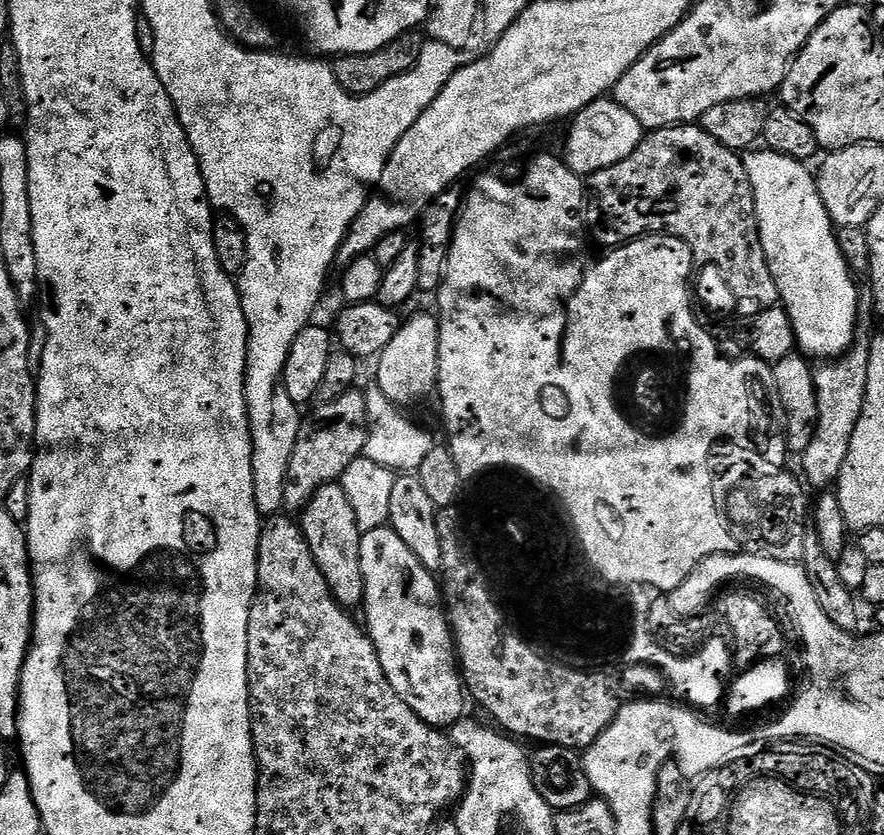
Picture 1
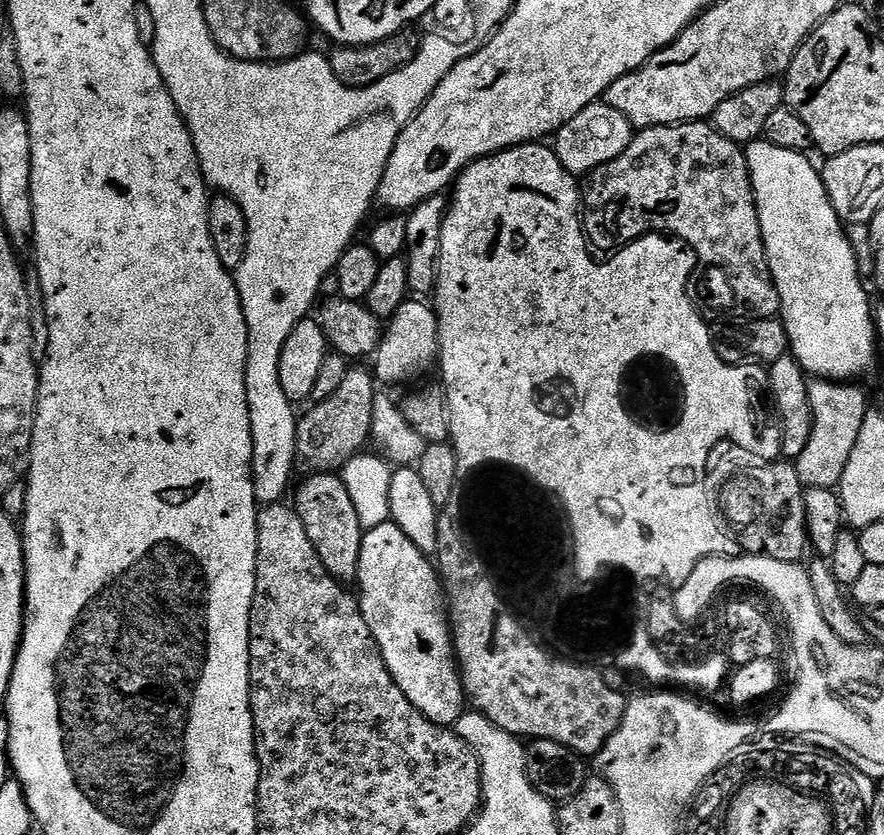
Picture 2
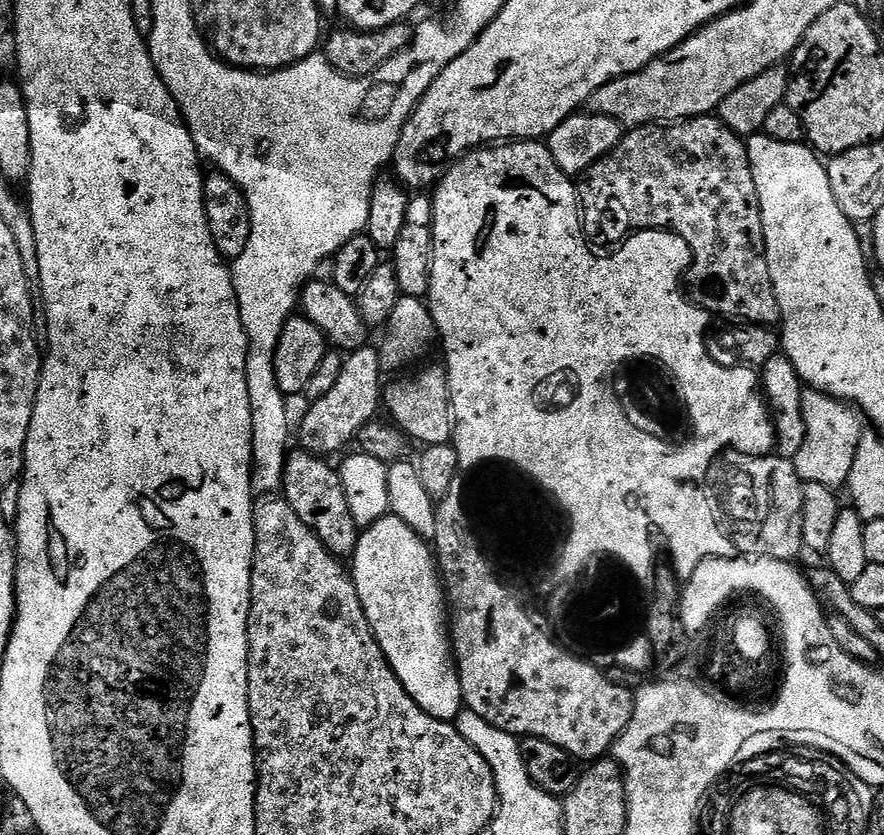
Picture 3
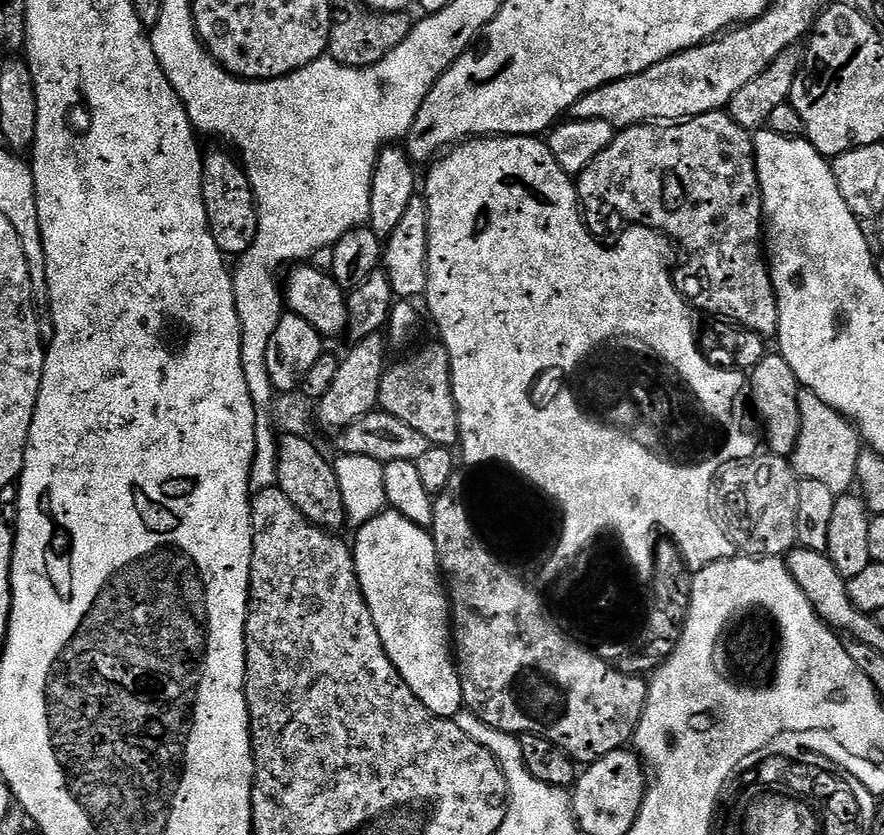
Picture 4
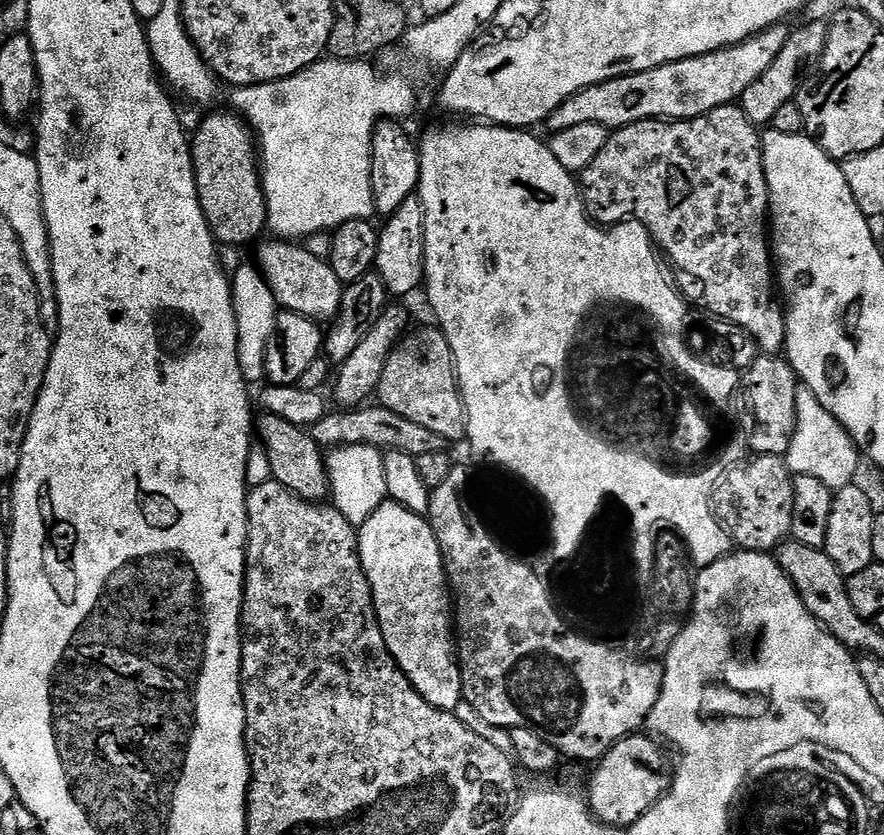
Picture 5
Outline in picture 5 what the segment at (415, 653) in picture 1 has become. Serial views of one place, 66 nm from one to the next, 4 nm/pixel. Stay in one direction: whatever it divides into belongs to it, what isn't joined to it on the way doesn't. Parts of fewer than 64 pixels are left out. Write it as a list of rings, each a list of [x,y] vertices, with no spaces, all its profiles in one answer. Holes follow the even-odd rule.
[[[386,502],[382,506],[378,506],[378,510],[374,510],[374,514],[370,514],[370,518],[366,518],[364,524],[359,525],[358,539],[360,542],[360,561],[364,567],[366,578],[370,582],[372,601],[376,607],[376,617],[380,623],[382,634],[386,638],[386,646],[390,650],[390,654],[396,659],[397,666],[408,675],[408,681],[416,687],[418,694],[422,694],[422,698],[426,698],[426,702],[430,702],[435,708],[442,708],[445,710],[456,709],[462,702],[464,691],[462,690],[462,678],[460,677],[458,656],[454,651],[454,604],[450,599],[448,578],[444,574],[444,559],[440,553],[438,542],[434,538],[434,530],[428,525],[428,521],[424,516],[414,514],[410,510],[406,510],[400,504]]]

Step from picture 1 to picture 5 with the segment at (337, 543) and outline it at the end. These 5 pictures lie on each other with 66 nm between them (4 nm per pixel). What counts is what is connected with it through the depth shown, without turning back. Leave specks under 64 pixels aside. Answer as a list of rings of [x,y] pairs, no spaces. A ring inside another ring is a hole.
[[[269,414],[261,416],[261,420],[260,417],[258,420],[258,440],[266,458],[270,458],[272,479],[286,486],[286,490],[290,490],[298,498],[309,502],[327,501],[330,496],[328,461],[318,442],[314,442],[311,431],[280,417]]]

